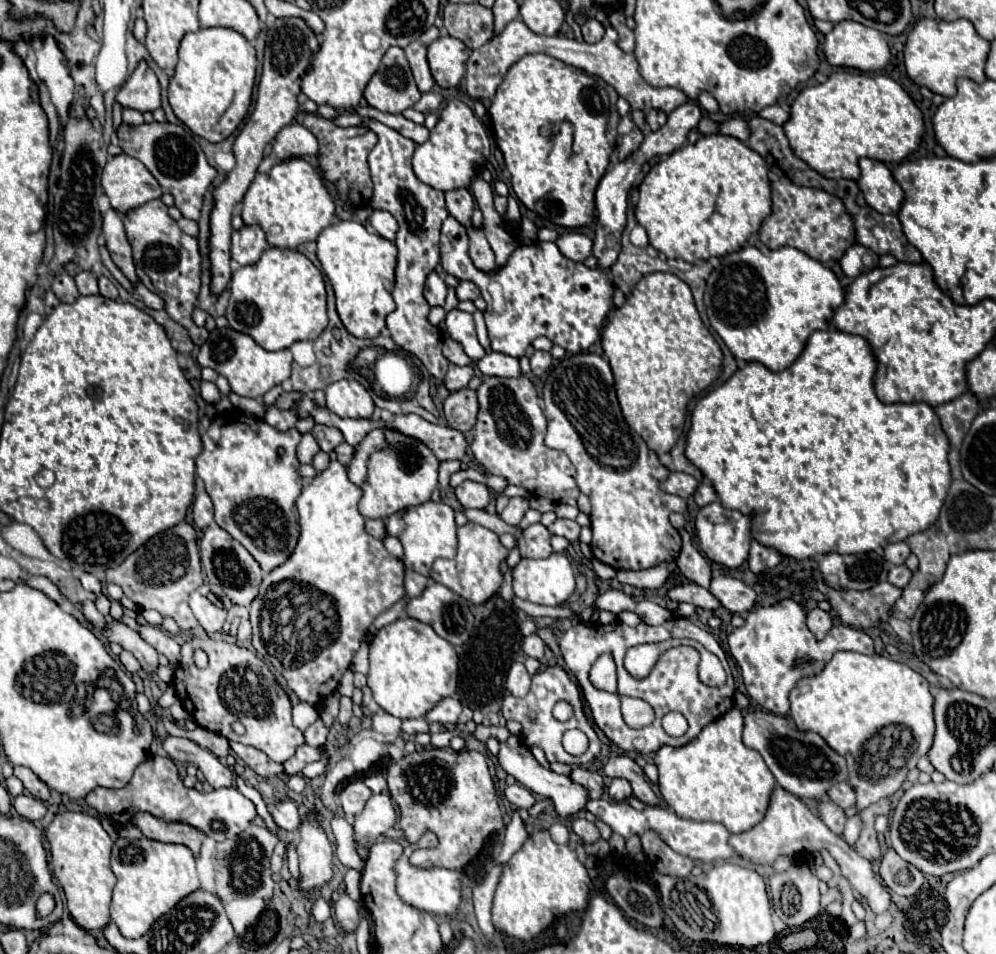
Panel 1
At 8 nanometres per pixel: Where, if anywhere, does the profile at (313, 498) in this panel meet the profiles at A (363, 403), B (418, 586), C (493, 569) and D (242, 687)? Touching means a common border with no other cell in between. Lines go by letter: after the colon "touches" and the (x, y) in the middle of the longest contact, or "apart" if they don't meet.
A: apart
B: touches (403, 583)
C: apart
D: touches (263, 659)

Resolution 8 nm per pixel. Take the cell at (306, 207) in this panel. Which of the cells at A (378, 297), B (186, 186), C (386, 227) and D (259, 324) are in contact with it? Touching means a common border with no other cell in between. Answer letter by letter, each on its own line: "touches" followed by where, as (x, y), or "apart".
A: touches (324, 229)
B: apart
C: apart
D: touches (282, 248)

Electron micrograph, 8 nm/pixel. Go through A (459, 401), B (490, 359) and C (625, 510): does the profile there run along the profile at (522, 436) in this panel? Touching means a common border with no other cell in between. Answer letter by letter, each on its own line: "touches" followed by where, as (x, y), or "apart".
A: touches (477, 411)
B: touches (503, 376)
C: touches (556, 448)

